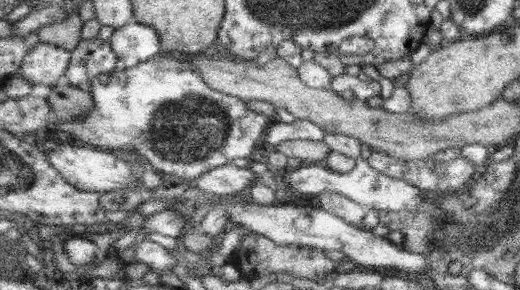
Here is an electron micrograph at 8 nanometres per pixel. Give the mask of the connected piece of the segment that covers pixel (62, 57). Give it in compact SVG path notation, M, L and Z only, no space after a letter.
M40 42L24 57L19 70L20 76L30 80L32 86L42 84L52 88L65 76L71 56L72 53L68 49Z

